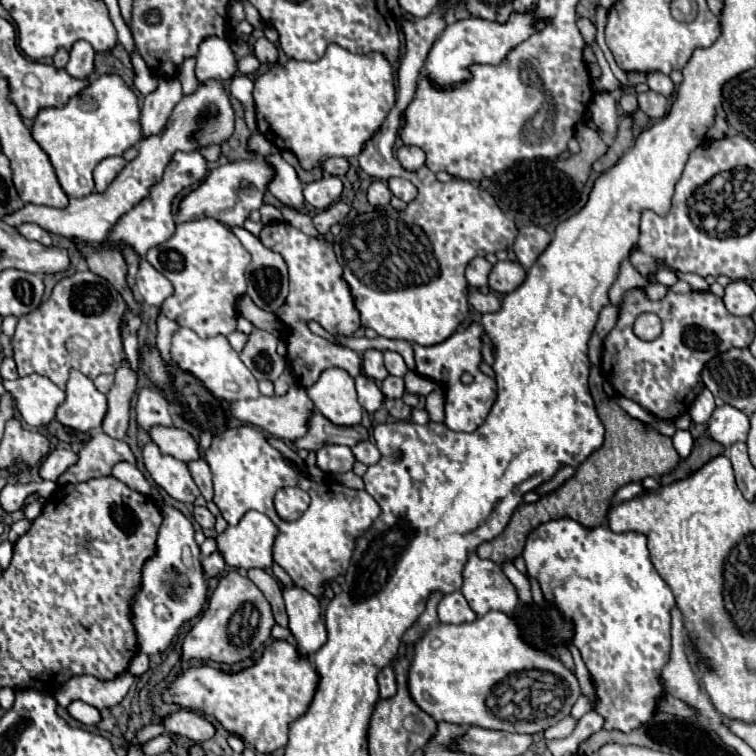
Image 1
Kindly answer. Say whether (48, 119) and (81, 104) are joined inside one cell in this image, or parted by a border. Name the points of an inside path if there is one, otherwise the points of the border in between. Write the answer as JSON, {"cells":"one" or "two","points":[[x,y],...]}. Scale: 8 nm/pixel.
{"cells":"one","points":[[65,113]]}

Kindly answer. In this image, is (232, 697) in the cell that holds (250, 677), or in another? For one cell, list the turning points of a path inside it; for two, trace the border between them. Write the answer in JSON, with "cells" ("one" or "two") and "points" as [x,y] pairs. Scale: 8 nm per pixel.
{"cells":"one","points":[[225,690]]}

